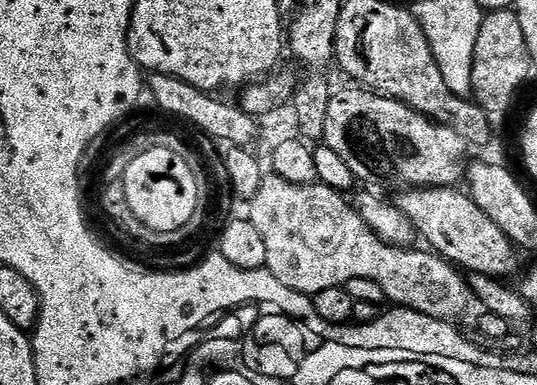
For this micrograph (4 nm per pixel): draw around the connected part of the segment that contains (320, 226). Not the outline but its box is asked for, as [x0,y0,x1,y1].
[247,174,474,321]

